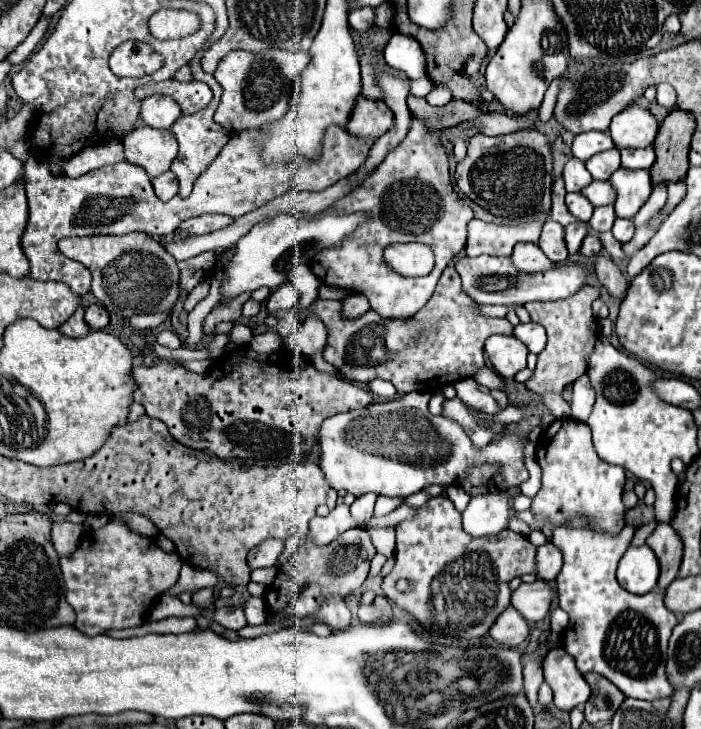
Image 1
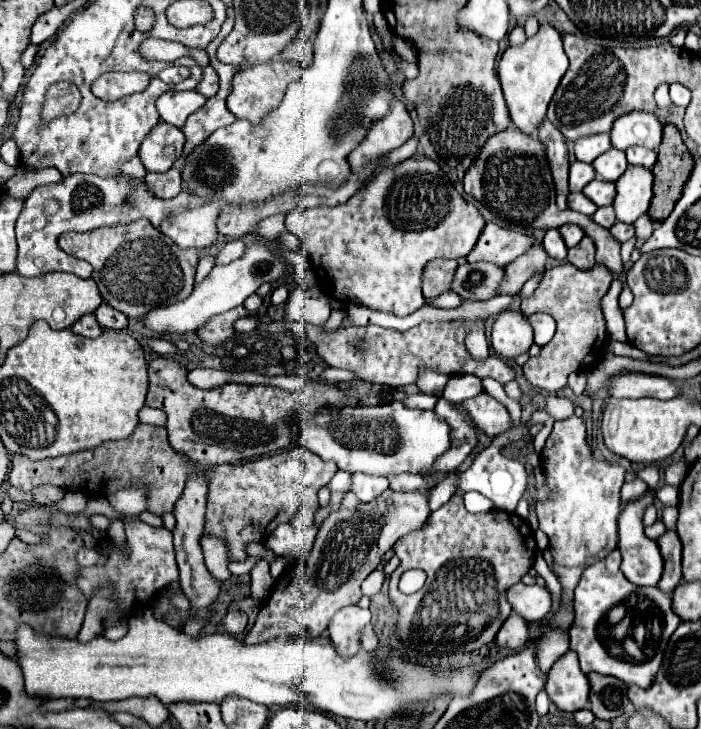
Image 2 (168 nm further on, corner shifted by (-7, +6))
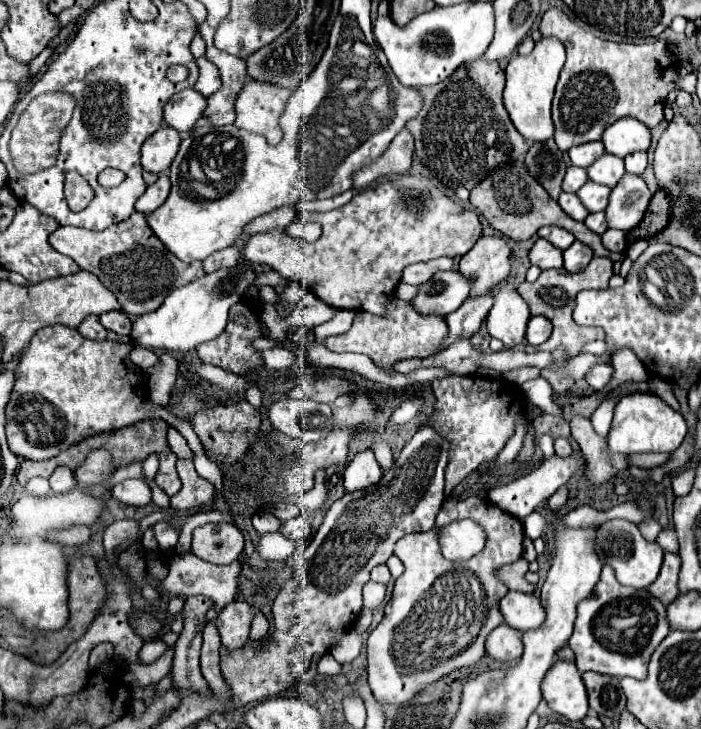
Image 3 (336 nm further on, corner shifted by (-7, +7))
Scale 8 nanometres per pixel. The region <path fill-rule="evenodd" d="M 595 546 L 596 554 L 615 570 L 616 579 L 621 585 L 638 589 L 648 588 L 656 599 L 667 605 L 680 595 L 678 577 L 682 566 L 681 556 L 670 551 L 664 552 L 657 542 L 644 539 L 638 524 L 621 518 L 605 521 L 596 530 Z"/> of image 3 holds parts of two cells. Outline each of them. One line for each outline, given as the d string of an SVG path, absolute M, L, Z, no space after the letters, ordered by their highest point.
M621 518L605 521L596 530L595 546L596 554L599 554L600 559L615 570L616 579L621 585L638 589L649 588L659 576L664 549L657 542L644 539L636 523Z
M670 551L664 552L663 563L657 579L649 585L648 591L663 603L671 602L680 595L678 577L681 571L681 556Z

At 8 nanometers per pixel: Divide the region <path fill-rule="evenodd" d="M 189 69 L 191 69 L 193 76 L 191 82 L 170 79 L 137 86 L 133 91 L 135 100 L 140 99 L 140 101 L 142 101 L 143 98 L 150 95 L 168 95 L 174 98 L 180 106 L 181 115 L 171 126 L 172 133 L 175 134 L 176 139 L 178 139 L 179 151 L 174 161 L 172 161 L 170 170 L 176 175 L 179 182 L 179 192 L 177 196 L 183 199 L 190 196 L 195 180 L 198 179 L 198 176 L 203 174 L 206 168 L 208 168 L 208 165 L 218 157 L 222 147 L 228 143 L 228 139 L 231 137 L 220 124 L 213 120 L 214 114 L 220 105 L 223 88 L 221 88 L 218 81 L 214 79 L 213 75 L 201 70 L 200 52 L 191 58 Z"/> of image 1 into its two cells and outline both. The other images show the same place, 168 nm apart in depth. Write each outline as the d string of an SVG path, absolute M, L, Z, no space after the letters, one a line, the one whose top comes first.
M200 52L191 58L189 69L191 69L194 80L204 82L208 87L213 89L213 97L206 108L203 108L194 114L180 115L171 126L172 133L175 134L176 139L178 139L179 151L176 158L174 158L174 161L172 161L170 170L176 175L179 182L179 192L177 196L180 196L180 198L183 199L190 196L195 180L198 179L198 176L203 174L203 172L206 171L206 168L208 168L208 165L218 157L222 147L228 143L228 139L231 137L220 124L213 120L214 114L220 105L223 88L221 88L218 81L214 79L213 75L201 70Z
M191 80L191 82L166 81L151 82L143 86L137 86L133 91L135 100L142 101L150 95L168 95L178 102L181 115L189 115L206 108L213 97L213 89L204 82Z

